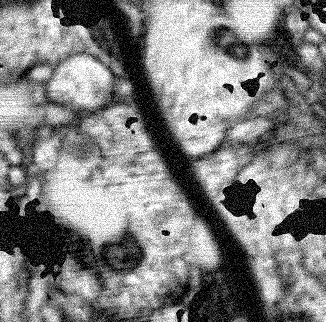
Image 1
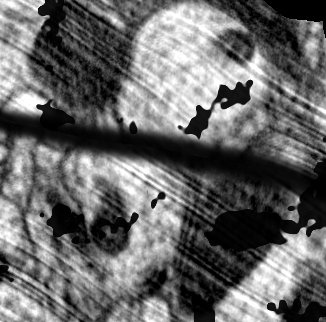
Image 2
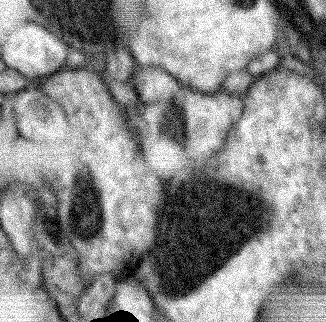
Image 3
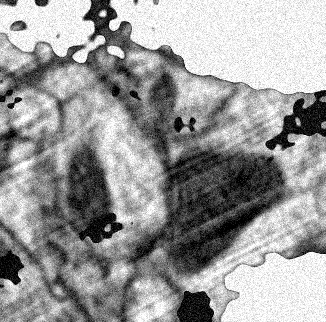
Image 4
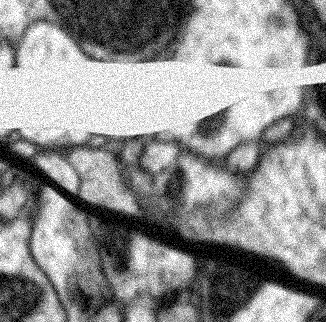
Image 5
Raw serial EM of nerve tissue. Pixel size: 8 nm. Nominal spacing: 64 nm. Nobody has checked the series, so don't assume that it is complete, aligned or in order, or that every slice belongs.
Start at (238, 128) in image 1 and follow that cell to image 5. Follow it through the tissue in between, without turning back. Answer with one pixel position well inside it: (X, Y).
(242, 162)

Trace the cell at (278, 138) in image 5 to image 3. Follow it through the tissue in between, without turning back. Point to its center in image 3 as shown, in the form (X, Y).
(264, 64)

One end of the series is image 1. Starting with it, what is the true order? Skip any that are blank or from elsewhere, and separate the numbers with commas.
1, 2, 3, 4, 5

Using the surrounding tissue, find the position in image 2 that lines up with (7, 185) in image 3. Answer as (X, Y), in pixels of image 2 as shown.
(30, 193)

